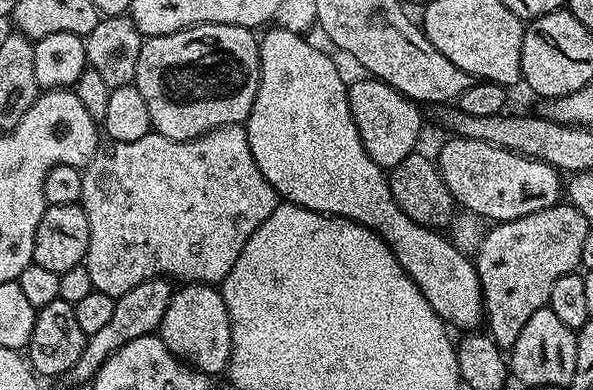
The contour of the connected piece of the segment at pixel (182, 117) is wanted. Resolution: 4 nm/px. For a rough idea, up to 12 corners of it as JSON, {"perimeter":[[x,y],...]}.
{"perimeter":[[237,24],[147,37],[134,83],[153,132],[243,125],[260,41]]}

